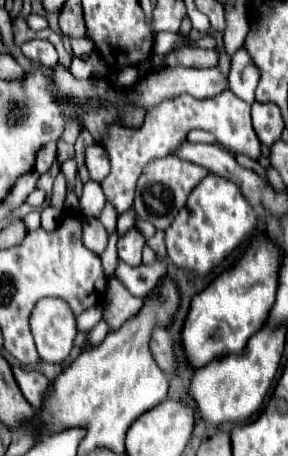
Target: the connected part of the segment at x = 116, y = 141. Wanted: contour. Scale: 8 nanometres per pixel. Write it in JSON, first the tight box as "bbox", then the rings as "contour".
{"bbox":[101,90,261,214],"contour":[[[229,90],[221,92],[213,98],[205,98],[205,100],[197,100],[189,94],[175,96],[163,104],[159,104],[155,110],[149,110],[145,114],[145,122],[139,130],[127,130],[127,128],[121,128],[119,124],[115,124],[115,126],[111,126],[109,134],[101,142],[101,146],[107,150],[109,160],[111,160],[111,174],[101,182],[101,188],[107,196],[107,200],[117,208],[119,214],[125,212],[133,204],[135,184],[137,184],[137,178],[143,172],[145,164],[151,162],[153,158],[173,154],[173,146],[179,146],[179,142],[185,140],[187,130],[193,130],[193,128],[211,132],[217,138],[217,142],[223,148],[231,150],[233,154],[245,154],[251,160],[261,158],[261,142],[251,126],[251,106],[247,102],[243,102]]]}

